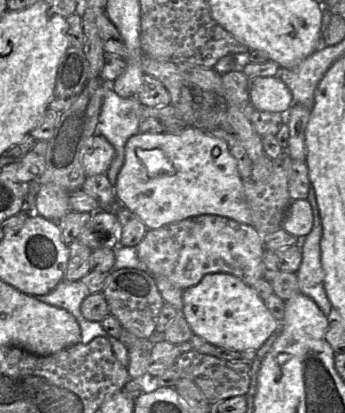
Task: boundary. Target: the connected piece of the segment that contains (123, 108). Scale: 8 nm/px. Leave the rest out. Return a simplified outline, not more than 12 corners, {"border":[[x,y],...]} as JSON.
{"border":[[105,89],[97,135],[115,150],[105,173],[114,187],[126,142],[139,133],[142,109],[136,97]]}

